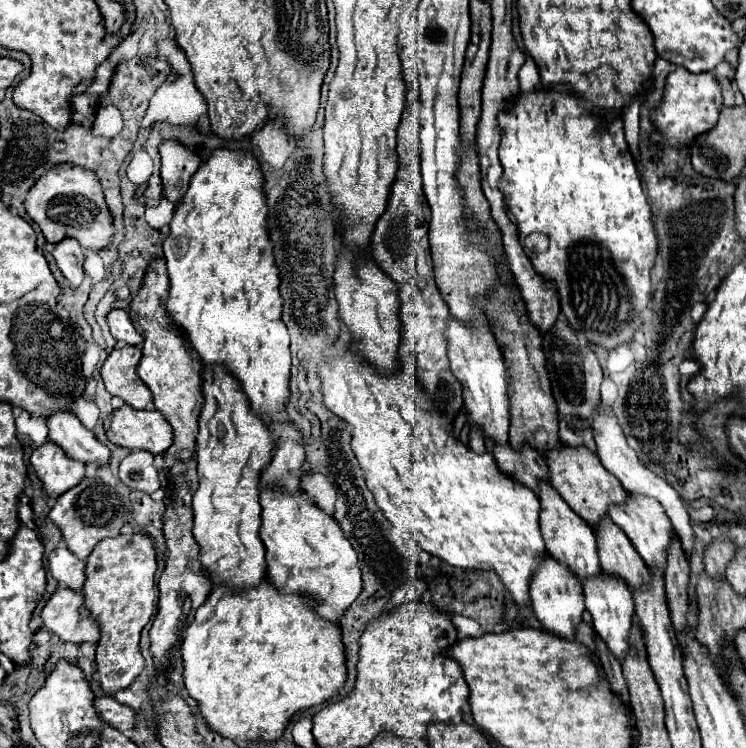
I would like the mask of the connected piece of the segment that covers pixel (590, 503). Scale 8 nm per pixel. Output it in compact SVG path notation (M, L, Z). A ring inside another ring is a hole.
M564 446L564 452L552 452L552 456L548 456L548 466L552 468L552 486L556 492L592 528L596 528L598 522L608 516L610 506L620 506L626 502L626 490L620 486L618 478L612 476L600 464L598 456L592 456L592 452L588 452L588 448Z

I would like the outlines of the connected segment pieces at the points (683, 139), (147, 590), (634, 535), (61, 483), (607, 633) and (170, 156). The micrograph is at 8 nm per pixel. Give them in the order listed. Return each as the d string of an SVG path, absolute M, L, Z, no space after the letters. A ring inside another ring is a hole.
M676 68L666 78L666 92L660 104L650 110L650 120L656 126L656 132L652 132L650 142L662 148L688 146L694 142L696 136L700 136L702 132L706 132L716 124L720 108L722 108L722 94L712 74L704 72L700 76L692 76L692 72L684 72L684 68Z
M144 532L102 540L86 562L86 584L82 588L84 606L100 628L96 646L96 672L100 688L106 696L124 690L142 672L144 658L138 650L140 632L148 624L156 604L156 552L152 540Z
M628 496L628 504L624 504L624 508L612 508L612 522L624 530L624 534L630 538L630 542L634 544L636 552L642 556L646 566L660 570L666 568L666 558L674 534L664 508L660 508L656 500L648 500L646 496Z
M50 440L32 452L30 464L48 498L58 498L60 494L80 484L84 478L84 464L64 456L62 448L56 448L56 444Z
M600 576L602 580L588 580L584 584L584 598L586 610L592 614L596 634L606 642L608 650L622 662L630 654L630 632L632 632L632 618L634 618L634 600L628 586L622 580L612 580L612 576Z
M172 140L160 144L160 156L162 156L160 178L164 184L164 196L174 206L178 206L184 198L184 192L188 190L190 178L200 168L200 158L198 154L194 154L194 150Z

